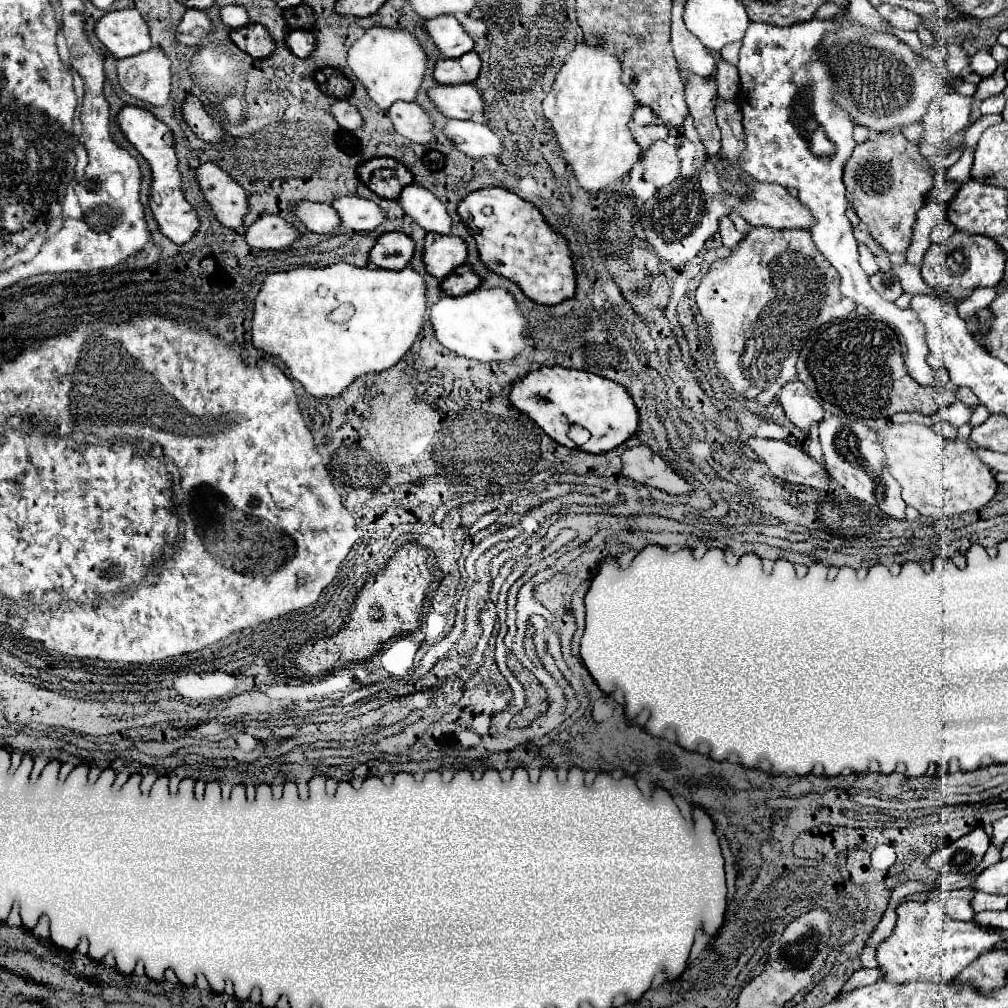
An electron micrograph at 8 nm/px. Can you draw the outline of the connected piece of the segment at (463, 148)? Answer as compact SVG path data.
M449 119L443 127L445 137L467 157L481 159L485 155L499 155L503 145L499 137L485 123Z

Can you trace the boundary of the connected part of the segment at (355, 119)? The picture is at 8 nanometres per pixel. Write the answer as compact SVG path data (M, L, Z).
M335 99L331 105L331 115L347 131L355 131L363 125L361 115L357 113L357 109L347 99Z

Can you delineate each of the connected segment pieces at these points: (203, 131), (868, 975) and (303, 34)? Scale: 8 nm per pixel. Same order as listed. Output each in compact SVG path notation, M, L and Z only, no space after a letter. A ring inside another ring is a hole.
M187 95L183 105L181 105L181 115L183 121L189 125L189 129L203 141L209 143L219 143L223 139L223 129L219 127L219 123L209 117L205 113L205 107L201 105L201 101L193 95Z
M861 969L861 971L855 971L851 975L851 979L847 981L847 985L843 989L853 989L853 987L861 987L861 985L867 985L867 983L877 983L883 979L883 973L881 969Z
M289 31L285 41L295 57L309 57L315 49L315 37L311 31Z

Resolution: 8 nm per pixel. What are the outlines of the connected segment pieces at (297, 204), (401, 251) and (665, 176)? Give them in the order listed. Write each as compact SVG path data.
M293 201L289 205L289 209L305 225L305 229L313 231L313 233L331 235L341 225L337 211L331 209L331 205L325 205L325 203Z
M383 233L369 251L371 263L383 269L403 269L413 257L413 239L405 233Z
M655 141L649 149L645 149L645 153L641 153L641 161L645 165L643 179L651 181L655 187L675 181L675 171L679 165L675 151L677 147L667 145L667 141Z

